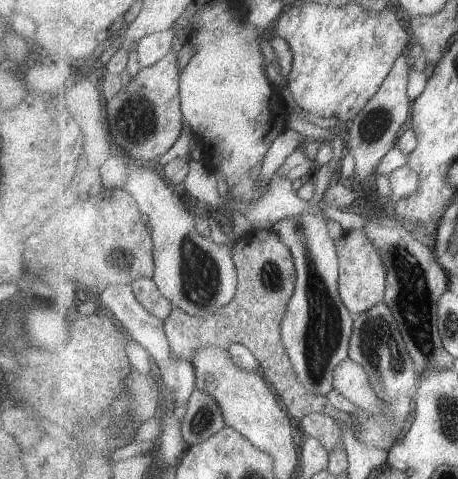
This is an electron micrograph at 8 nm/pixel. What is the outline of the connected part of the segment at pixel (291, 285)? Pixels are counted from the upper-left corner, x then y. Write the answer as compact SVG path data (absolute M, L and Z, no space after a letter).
M254 229L246 236L242 236L234 250L234 264L238 275L238 286L234 300L224 306L222 310L208 314L206 318L190 316L174 305L170 316L164 320L164 332L170 340L172 354L178 360L194 360L200 348L218 346L222 350L229 350L232 344L240 343L247 346L258 358L262 366L262 374L270 388L276 392L291 416L303 419L310 413L326 414L326 416L347 422L356 434L356 420L352 414L335 408L326 396L310 396L308 390L300 384L292 358L284 346L282 338L282 322L288 312L290 298L296 290L296 264L291 248L284 244L282 235L276 230Z

